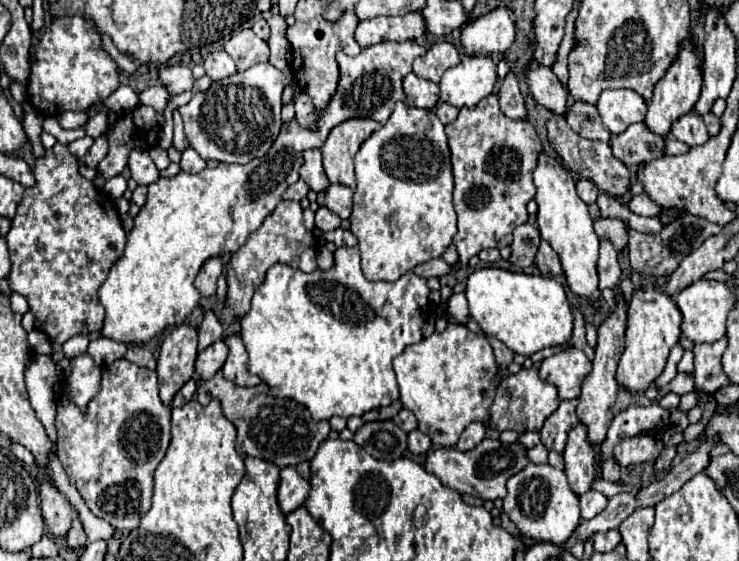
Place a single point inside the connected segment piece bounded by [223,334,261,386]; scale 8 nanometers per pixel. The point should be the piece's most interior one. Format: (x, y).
(235, 368)

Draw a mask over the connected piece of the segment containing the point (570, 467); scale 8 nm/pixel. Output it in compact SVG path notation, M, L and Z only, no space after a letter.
M577 424L569 432L569 440L567 440L567 446L565 446L565 452L563 452L563 460L565 460L563 472L569 480L571 490L575 492L575 496L583 496L595 480L595 468L593 468L595 450L587 442L587 428L583 424Z

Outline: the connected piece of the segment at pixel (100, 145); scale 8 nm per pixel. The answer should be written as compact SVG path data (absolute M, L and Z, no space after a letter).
M99 136L95 138L89 152L81 158L81 162L85 162L89 168L97 168L97 164L105 158L105 154L107 154L107 136Z

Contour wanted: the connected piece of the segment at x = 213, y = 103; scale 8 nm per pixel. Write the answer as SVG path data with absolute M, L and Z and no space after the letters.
M255 64L255 66L247 68L245 72L237 72L229 78L213 82L207 92L195 94L189 104L179 108L183 122L185 122L185 136L187 136L189 146L195 148L203 160L215 158L215 160L227 162L227 164L231 164L231 162L247 164L253 158L265 156L265 152L271 148L271 144L279 136L279 130L283 124L281 122L281 94L283 94L283 88L287 82L289 82L289 78L285 76L285 72L277 70L271 64Z

